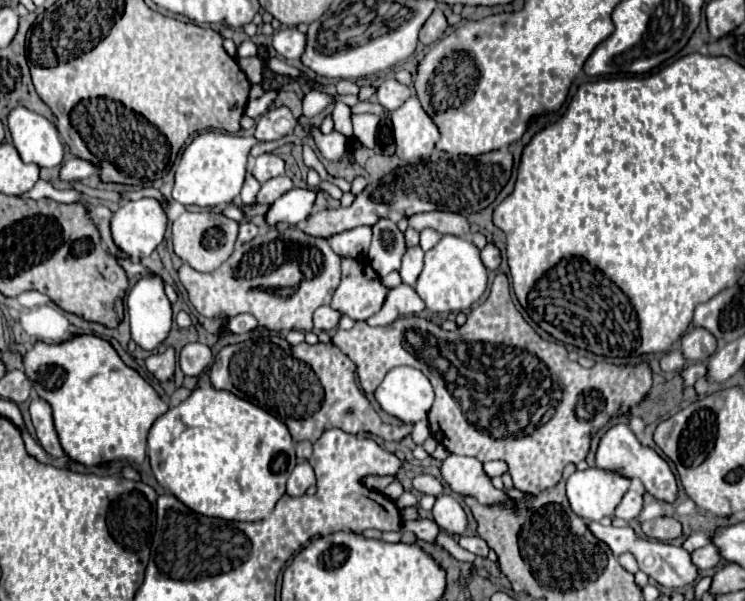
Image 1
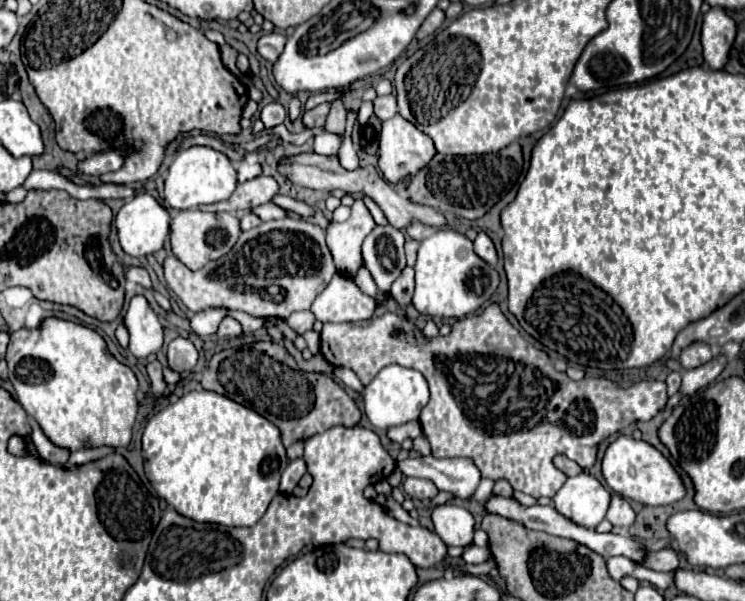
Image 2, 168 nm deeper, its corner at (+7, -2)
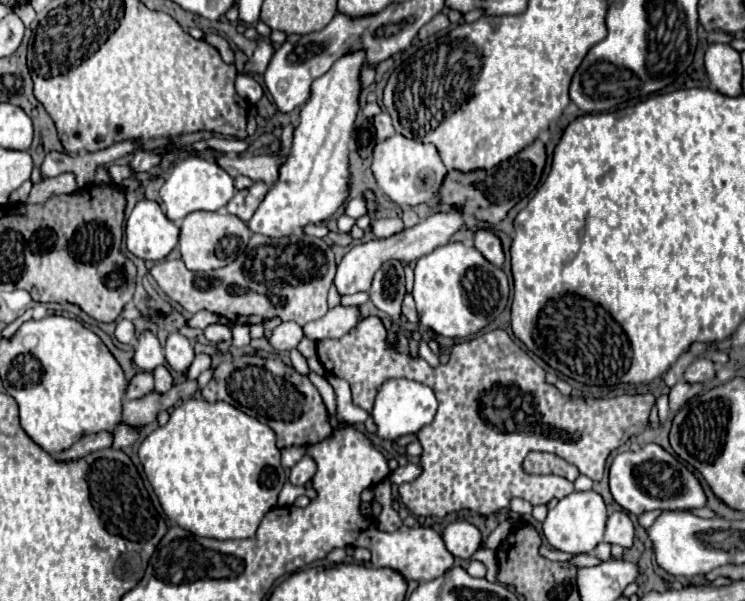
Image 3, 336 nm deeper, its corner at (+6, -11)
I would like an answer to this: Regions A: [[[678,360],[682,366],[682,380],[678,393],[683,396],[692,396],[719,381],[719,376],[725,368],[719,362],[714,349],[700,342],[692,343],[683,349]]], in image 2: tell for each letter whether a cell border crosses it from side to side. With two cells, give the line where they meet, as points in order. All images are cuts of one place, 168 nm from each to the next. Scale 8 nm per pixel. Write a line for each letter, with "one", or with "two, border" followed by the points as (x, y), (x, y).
A: two, border (715, 357), (694, 368), (682, 370)

